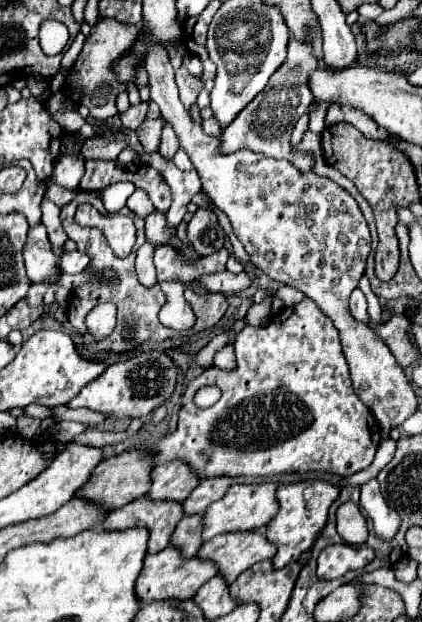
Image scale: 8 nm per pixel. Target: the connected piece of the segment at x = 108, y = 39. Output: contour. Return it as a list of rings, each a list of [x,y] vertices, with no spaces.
[[[100,19],[90,29],[90,35],[86,37],[78,59],[66,71],[62,93],[68,99],[72,99],[76,105],[86,105],[94,119],[106,121],[108,117],[116,115],[116,97],[122,91],[128,91],[128,85],[116,79],[116,71],[112,71],[112,63],[116,63],[116,59],[120,59],[120,55],[124,55],[124,51],[128,51],[132,43],[136,43],[138,33],[140,29],[136,25],[120,25],[114,19]]]

